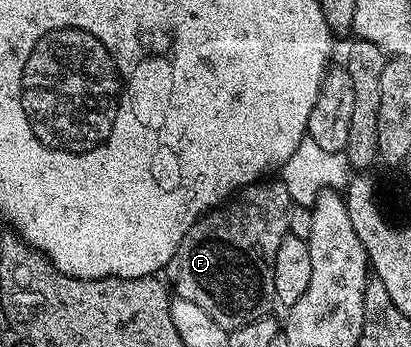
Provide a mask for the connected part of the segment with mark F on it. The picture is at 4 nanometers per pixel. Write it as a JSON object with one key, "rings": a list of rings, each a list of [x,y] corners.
{"rings":[[[264,178],[257,183],[247,184],[211,212],[205,212],[194,222],[194,226],[190,226],[174,258],[170,258],[166,269],[166,280],[171,291],[181,300],[202,306],[202,310],[206,310],[206,314],[210,314],[210,318],[214,318],[214,322],[218,322],[218,326],[226,330],[241,328],[269,315],[276,304],[274,254],[278,254],[282,238],[289,235],[288,217],[293,205],[287,187],[280,178]]]}

